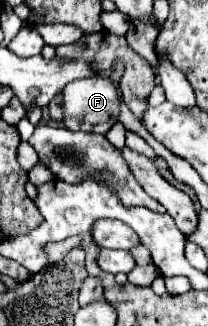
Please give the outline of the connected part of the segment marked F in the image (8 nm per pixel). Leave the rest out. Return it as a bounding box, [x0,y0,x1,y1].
[63,73,121,135]

